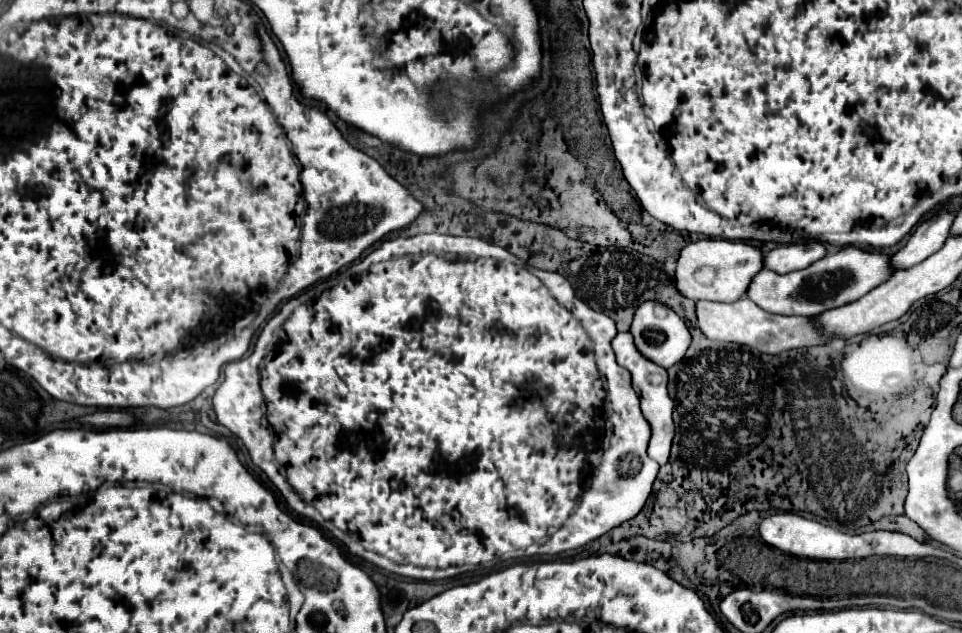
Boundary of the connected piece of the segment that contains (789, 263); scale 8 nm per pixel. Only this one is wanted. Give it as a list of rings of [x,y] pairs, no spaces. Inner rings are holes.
[[[820,241],[780,245],[772,249],[768,255],[764,255],[764,267],[776,273],[788,273],[806,269],[808,265],[812,265],[822,257],[824,257],[824,245]]]

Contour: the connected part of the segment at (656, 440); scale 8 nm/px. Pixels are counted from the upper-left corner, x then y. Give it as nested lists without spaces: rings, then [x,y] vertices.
[[[618,333],[612,341],[612,349],[616,353],[616,361],[618,365],[622,365],[624,369],[630,371],[632,375],[632,387],[640,397],[640,405],[642,405],[642,413],[646,417],[646,421],[652,427],[652,437],[650,437],[650,445],[648,445],[648,455],[658,463],[664,465],[668,461],[670,455],[670,445],[674,439],[674,421],[672,421],[672,409],[674,409],[674,401],[668,395],[668,373],[664,367],[648,361],[644,355],[640,355],[640,351],[634,345],[634,339],[630,333]]]

